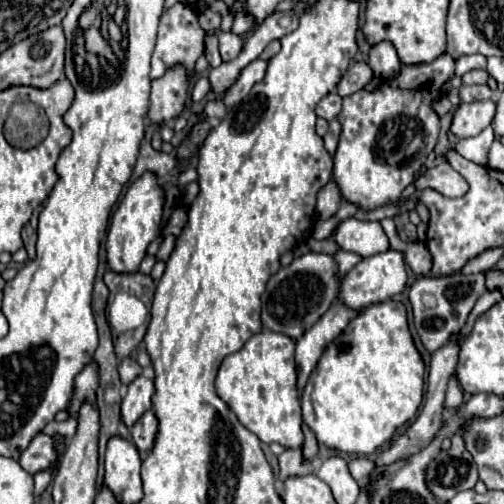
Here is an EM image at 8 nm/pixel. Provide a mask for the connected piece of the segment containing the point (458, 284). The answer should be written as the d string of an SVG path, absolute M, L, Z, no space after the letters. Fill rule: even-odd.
M485 272L479 274L451 274L451 276L429 276L429 278L419 278L411 290L409 290L409 300L413 306L413 316L415 316L415 328L417 334L423 342L423 346L433 354L441 346L445 346L453 334L461 330L465 324L469 312L473 310L475 302L479 296L487 290L485 286Z

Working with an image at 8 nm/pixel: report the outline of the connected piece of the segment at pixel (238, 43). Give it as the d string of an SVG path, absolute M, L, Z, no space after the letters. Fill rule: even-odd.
M219 32L217 36L219 36L219 54L221 54L223 62L237 58L243 48L243 40L239 36L235 36L233 32Z

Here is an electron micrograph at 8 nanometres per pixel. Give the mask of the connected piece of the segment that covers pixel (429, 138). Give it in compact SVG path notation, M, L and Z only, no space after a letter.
M441 54L429 64L401 64L399 74L393 80L381 82L373 92L357 90L343 98L343 110L339 112L341 138L335 152L333 178L339 182L343 198L359 204L363 210L373 210L399 200L403 188L413 182L415 172L427 160L427 154L435 148L439 138L439 116L433 110L433 102L441 98L443 86L455 76L455 60L449 54Z

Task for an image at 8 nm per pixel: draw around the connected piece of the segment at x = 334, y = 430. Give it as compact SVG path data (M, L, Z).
M385 300L365 306L347 324L347 328L327 346L317 368L313 370L301 394L303 422L311 426L319 444L347 454L369 456L385 442L389 442L397 428L401 428L417 414L423 400L423 372L425 366L413 344L403 302Z

